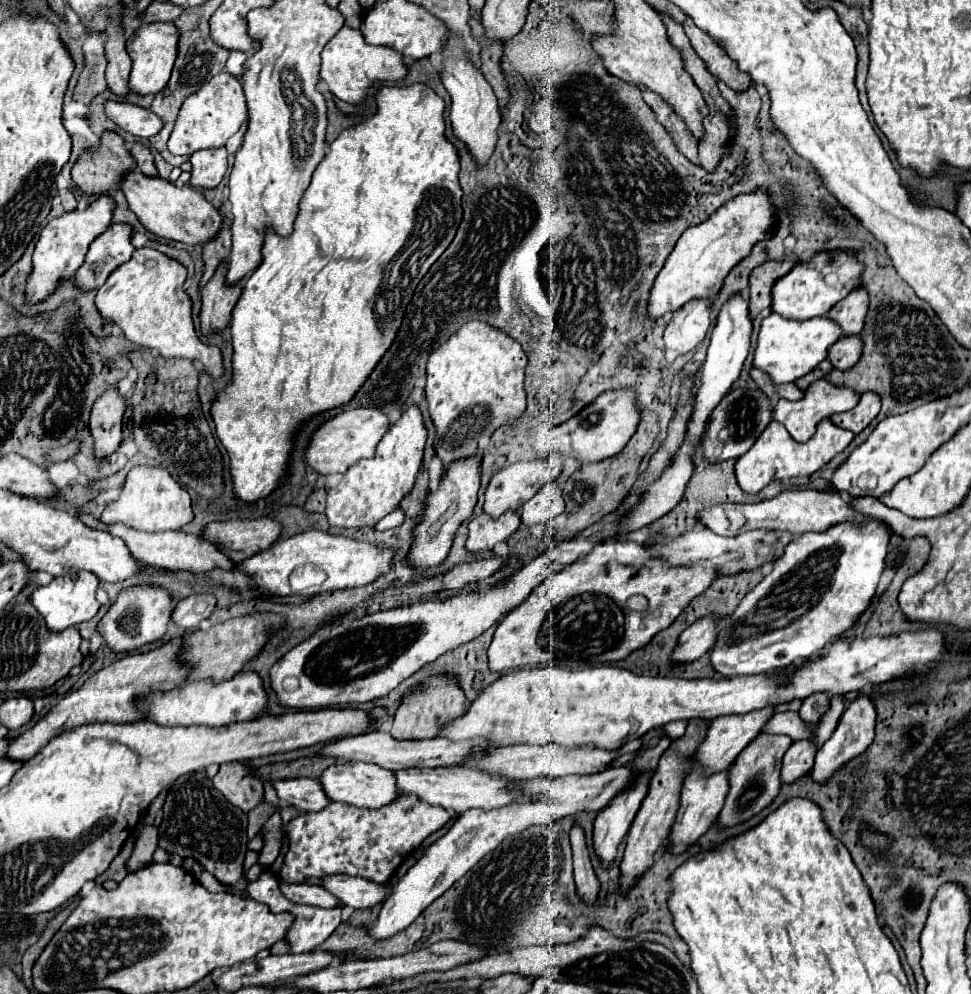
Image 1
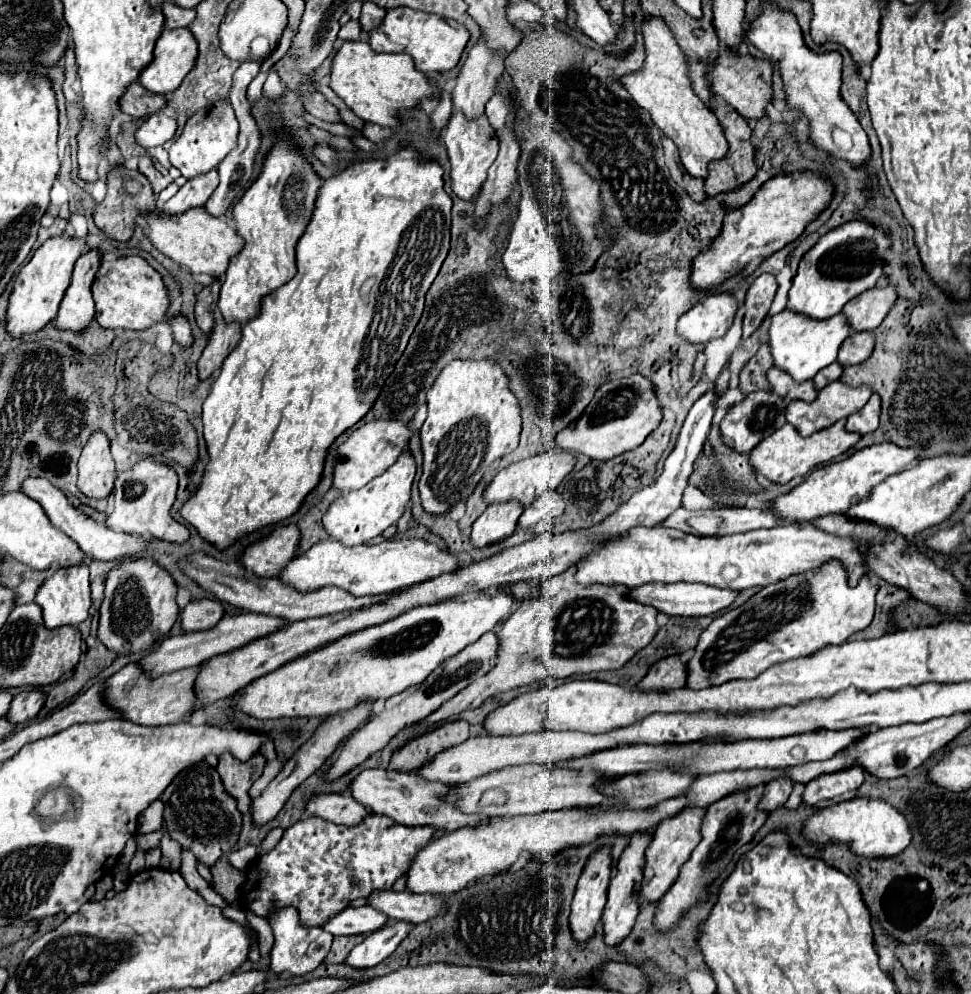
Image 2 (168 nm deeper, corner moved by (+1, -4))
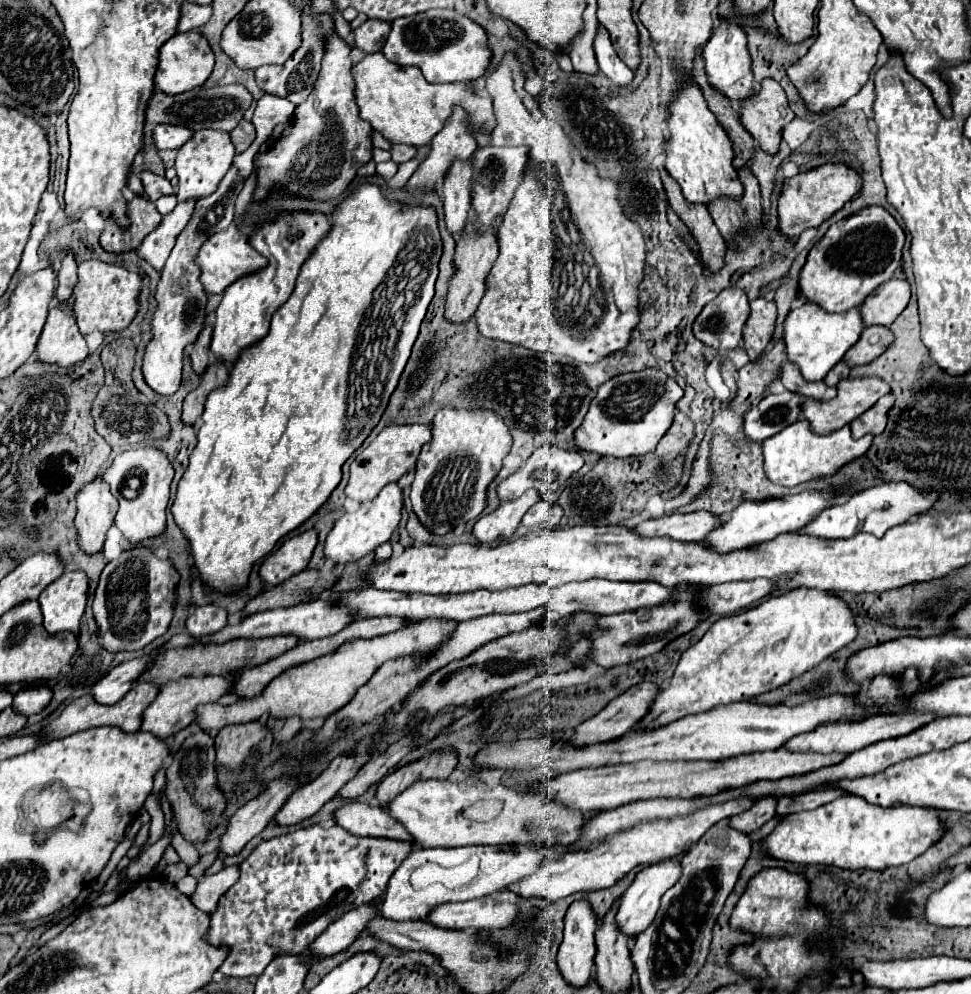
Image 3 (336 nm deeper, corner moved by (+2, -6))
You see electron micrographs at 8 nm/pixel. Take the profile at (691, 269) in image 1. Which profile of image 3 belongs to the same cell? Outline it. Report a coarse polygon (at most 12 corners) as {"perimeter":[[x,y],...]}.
{"perimeter":[[828,163],[790,177],[778,233],[798,237],[858,195],[858,175]]}

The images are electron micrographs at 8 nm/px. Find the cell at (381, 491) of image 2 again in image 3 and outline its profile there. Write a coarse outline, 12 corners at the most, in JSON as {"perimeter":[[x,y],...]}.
{"perimeter":[[388,483],[336,519],[324,553],[358,561],[392,537],[404,495]]}

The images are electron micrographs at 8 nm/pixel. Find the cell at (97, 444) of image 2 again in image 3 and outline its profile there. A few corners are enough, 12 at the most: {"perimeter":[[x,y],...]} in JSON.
{"perimeter":[[106,481],[76,493],[76,527],[86,553],[102,549],[118,509]]}

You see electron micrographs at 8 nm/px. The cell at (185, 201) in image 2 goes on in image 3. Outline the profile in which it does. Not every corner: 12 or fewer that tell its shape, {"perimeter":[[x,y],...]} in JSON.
{"perimeter":[[194,199],[178,203],[144,237],[138,255],[162,271]]}

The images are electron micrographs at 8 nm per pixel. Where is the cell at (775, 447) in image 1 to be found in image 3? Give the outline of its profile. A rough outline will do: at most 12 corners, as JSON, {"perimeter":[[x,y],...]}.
{"perimeter":[[796,421],[762,441],[766,477],[794,487],[870,447],[850,425],[814,435]]}

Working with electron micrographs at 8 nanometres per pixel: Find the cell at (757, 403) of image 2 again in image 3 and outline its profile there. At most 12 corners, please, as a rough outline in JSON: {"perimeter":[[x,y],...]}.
{"perimeter":[[770,393],[744,415],[744,435],[754,443],[802,417],[804,399]]}

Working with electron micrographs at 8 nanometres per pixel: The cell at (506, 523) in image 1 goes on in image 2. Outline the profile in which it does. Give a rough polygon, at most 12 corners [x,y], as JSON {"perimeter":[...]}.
{"perimeter":[[489,505],[473,523],[471,543],[487,547],[507,539],[525,507]]}

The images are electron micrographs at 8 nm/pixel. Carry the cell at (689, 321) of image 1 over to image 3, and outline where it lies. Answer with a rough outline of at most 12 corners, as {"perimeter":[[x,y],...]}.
{"perimeter":[[724,289],[694,321],[694,337],[734,349],[750,313],[742,289]]}

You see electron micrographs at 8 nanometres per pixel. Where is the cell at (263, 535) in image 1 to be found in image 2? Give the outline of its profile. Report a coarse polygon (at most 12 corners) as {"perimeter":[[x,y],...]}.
{"perimeter":[[297,525],[279,527],[249,545],[241,561],[251,573],[277,579],[295,557]]}

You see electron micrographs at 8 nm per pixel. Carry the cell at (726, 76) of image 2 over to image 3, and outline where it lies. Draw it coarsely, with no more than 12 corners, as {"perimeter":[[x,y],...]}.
{"perimeter":[[770,77],[738,101],[742,125],[766,153],[778,151],[794,119]]}

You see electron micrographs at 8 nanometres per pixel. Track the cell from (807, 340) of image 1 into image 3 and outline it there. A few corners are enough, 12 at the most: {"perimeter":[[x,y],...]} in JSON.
{"perimeter":[[814,303],[784,319],[784,345],[806,381],[826,373],[860,339],[856,309]]}

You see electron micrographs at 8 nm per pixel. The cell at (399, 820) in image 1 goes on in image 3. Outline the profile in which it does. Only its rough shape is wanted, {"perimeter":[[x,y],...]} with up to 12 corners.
{"perimeter":[[302,827],[260,843],[210,915],[258,977],[384,895],[414,843]]}

